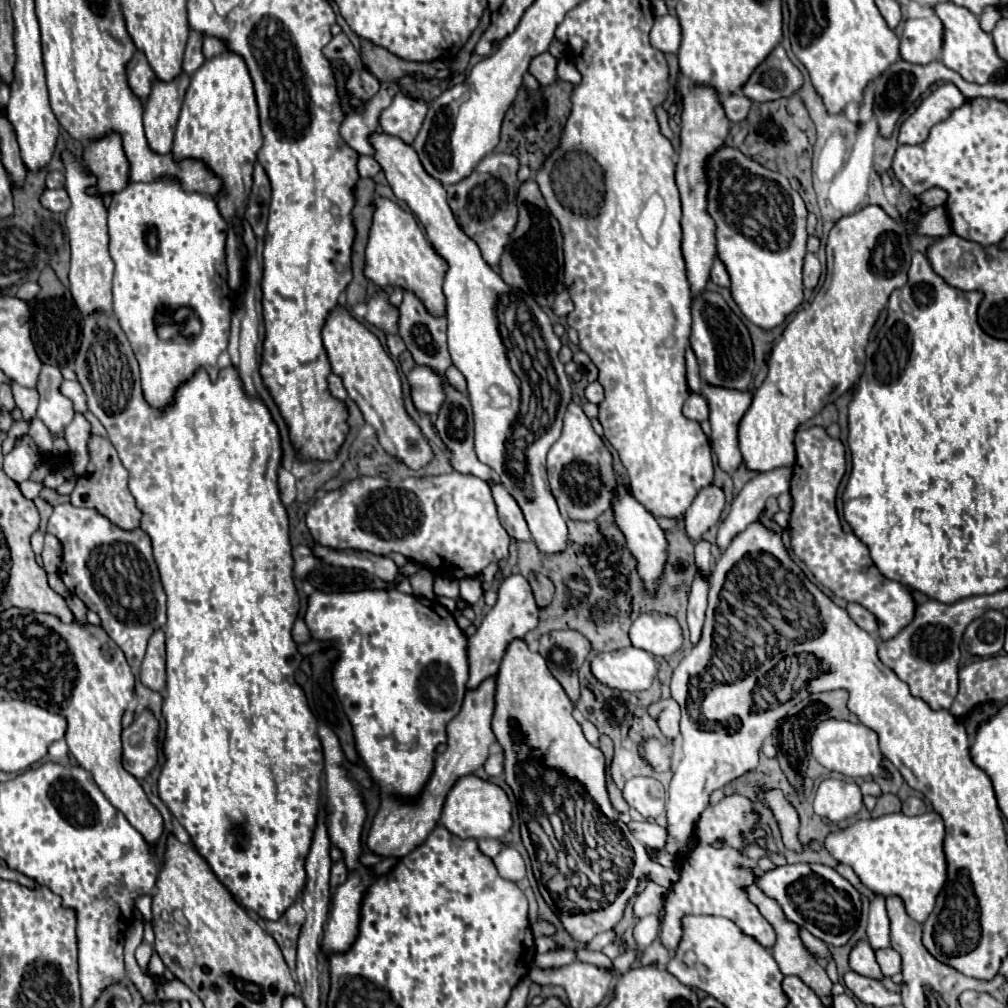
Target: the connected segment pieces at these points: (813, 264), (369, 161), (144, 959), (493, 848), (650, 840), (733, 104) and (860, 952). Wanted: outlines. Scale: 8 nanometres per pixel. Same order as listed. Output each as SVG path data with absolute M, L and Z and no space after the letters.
M806 253L804 257L804 287L808 289L814 289L818 285L818 279L820 279L820 261L816 259L814 253Z
M358 155L358 173L360 177L374 177L380 171L380 165L370 155Z
M142 942L135 951L135 959L138 965L144 969L144 973L148 973L148 971L146 971L146 965L148 965L148 959L150 959L150 955L152 955L152 947L152 945Z
M480 839L478 845L480 845L480 851L488 857L496 857L504 849L504 845L498 839Z
M630 821L628 827L630 827L632 835L642 845L648 845L648 847L654 847L654 849L664 849L664 845L668 843L666 827L660 827L656 823L650 823L650 821Z
M730 93L730 95L722 95L722 97L720 97L720 103L724 105L726 117L736 123L736 121L746 119L752 101L750 101L748 97L744 97L742 93Z
M860 941L852 953L850 953L850 969L864 975L864 977L870 977L870 979L876 979L876 981L882 981L884 975L874 959L874 949L866 943L866 941Z

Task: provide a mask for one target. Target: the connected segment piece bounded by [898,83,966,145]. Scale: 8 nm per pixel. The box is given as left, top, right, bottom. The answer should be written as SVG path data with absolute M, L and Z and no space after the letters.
M954 83L938 85L938 89L934 89L920 103L920 107L904 121L904 125L900 127L898 141L908 143L908 145L924 143L928 139L930 129L936 123L948 119L950 113L954 109L958 109L964 101L966 101L966 97L958 91L958 87Z

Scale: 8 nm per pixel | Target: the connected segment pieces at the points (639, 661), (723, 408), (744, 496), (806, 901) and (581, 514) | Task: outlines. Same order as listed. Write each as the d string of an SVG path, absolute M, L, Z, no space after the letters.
M624 647L592 657L590 671L602 685L610 689L642 691L650 687L654 675L658 673L658 663L644 649Z
M704 383L704 387L702 387L702 395L706 397L708 407L710 407L710 425L712 425L710 443L712 443L712 449L716 451L716 455L718 455L718 465L724 471L734 471L742 463L740 449L738 449L738 423L740 423L742 415L746 413L748 405L752 403L754 393L756 393L756 389L738 391L738 389L716 387L716 385L710 385L710 383Z
M794 465L778 467L774 471L760 473L744 485L744 489L734 497L728 517L718 527L716 545L720 551L724 551L730 545L732 537L736 537L738 531L744 531L760 515L768 497L778 497L780 493L790 489L792 469Z
M798 863L774 867L764 875L756 875L754 881L770 899L774 899L782 907L782 911L790 921L808 929L814 937L822 939L826 945L834 947L846 945L858 927L862 913L860 893L850 881L846 881L828 865Z
M576 403L568 405L562 435L548 451L548 479L552 495L564 519L590 521L610 509L612 487L616 479L612 469L612 457L602 439L594 433L590 419Z

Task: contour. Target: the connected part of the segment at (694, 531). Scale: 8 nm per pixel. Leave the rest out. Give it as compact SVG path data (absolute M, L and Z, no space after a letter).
M710 485L708 489L702 489L688 511L684 513L686 533L690 539L700 539L712 525L718 523L720 513L724 509L724 493L722 489Z

